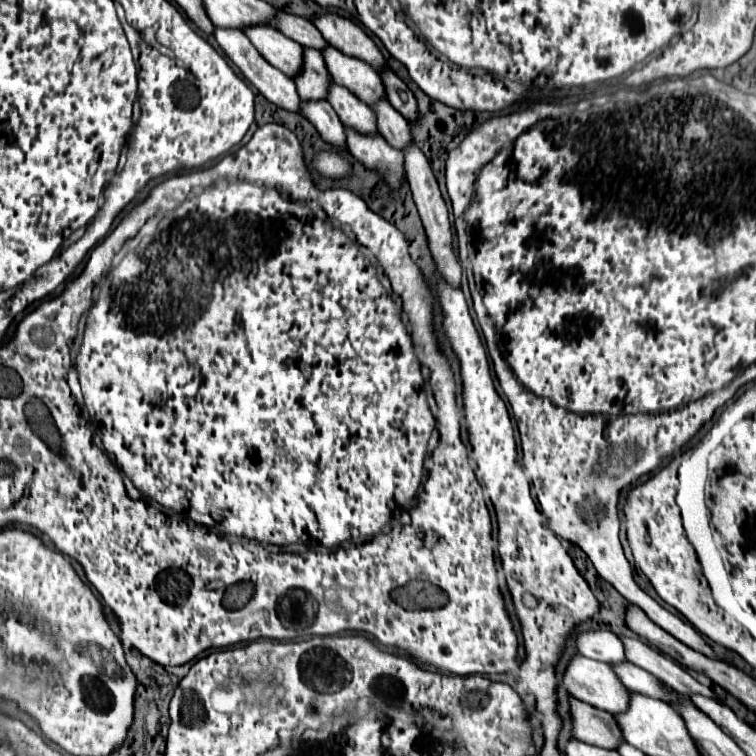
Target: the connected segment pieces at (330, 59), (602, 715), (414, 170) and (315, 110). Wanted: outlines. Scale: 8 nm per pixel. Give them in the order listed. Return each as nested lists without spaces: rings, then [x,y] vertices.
[[[331,45],[321,49],[321,53],[331,77],[335,77],[339,85],[347,85],[347,89],[359,93],[359,97],[363,97],[367,105],[371,105],[371,101],[379,97],[379,93],[383,93],[379,73],[369,63],[357,57],[349,57]]]
[[[569,697],[569,715],[573,737],[579,741],[605,749],[615,749],[615,741],[623,741],[623,737],[619,737],[619,729],[615,729],[613,715],[607,711]]]
[[[411,141],[405,149],[403,149],[403,155],[405,155],[405,173],[407,173],[407,181],[411,185],[411,193],[413,193],[413,201],[419,209],[419,215],[421,215],[421,221],[423,221],[423,227],[425,227],[425,233],[427,233],[427,239],[429,239],[429,249],[431,249],[431,255],[439,267],[439,271],[443,271],[443,277],[447,275],[447,281],[451,281],[453,285],[459,285],[461,281],[461,265],[451,249],[451,225],[449,225],[449,217],[447,217],[447,207],[445,207],[445,201],[439,193],[439,187],[437,187],[437,179],[431,171],[431,165],[425,157],[425,153],[417,147],[415,141]]]
[[[325,99],[317,101],[301,101],[301,115],[307,117],[319,131],[319,135],[337,147],[345,147],[343,141],[343,123],[339,121],[337,113],[331,109],[331,105]]]

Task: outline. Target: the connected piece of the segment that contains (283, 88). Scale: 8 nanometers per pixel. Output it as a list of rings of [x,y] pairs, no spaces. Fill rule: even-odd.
[[[215,27],[215,39],[219,43],[219,47],[225,51],[225,55],[241,69],[241,73],[245,75],[245,79],[251,81],[251,85],[271,103],[275,103],[277,107],[283,107],[287,111],[299,111],[299,95],[295,89],[295,83],[283,75],[277,67],[273,67],[271,63],[267,63],[263,59],[263,55],[259,55],[259,51],[251,45],[251,41],[247,39],[247,35],[241,29],[223,29],[223,27]]]

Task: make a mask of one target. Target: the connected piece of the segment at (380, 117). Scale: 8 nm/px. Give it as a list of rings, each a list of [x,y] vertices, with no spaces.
[[[387,99],[375,101],[371,105],[371,109],[377,119],[377,131],[383,133],[383,137],[387,137],[387,141],[391,141],[391,145],[395,145],[397,149],[403,149],[403,141],[407,141],[407,137],[411,137],[407,119],[399,111],[395,111]]]

